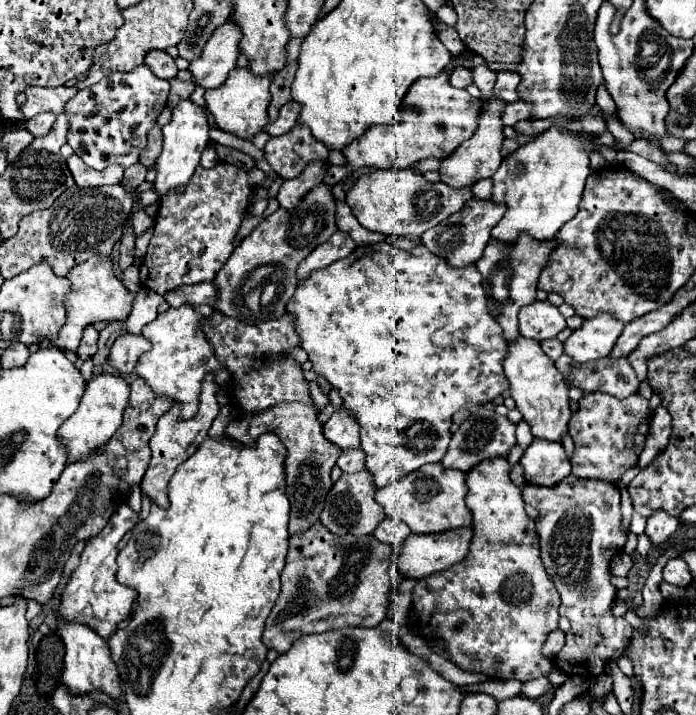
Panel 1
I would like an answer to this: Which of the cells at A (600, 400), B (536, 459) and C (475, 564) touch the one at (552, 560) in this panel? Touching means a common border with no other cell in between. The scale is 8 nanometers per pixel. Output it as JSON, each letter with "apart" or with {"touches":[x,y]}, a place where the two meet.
{"A":{"touches":[593,478]},"B":{"touches":[547,485]},"C":{"touches":[545,568]}}

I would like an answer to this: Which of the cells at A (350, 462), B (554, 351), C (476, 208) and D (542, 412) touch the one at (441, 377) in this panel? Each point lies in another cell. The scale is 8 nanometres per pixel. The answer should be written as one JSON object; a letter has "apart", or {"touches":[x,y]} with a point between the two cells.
{"A":{"touches":[364,454]},"B":"apart","C":{"touches":[445,258]},"D":{"touches":[502,366]}}

